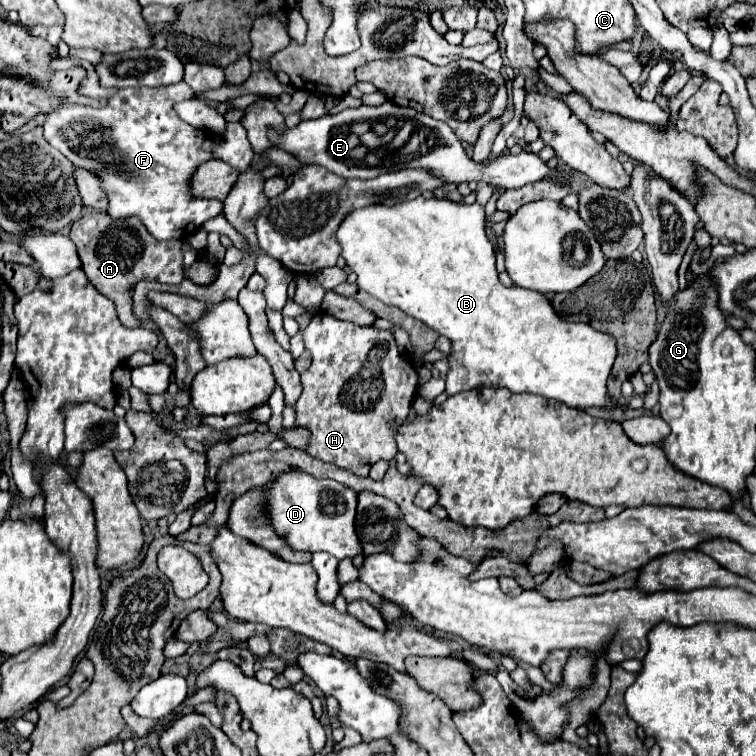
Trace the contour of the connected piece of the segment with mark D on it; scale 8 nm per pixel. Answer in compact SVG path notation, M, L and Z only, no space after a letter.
M290 470L268 484L268 502L268 518L272 520L272 526L288 540L292 548L306 552L328 552L338 560L364 556L354 528L358 504L358 494L354 490L344 488L334 480L316 480L306 472Z

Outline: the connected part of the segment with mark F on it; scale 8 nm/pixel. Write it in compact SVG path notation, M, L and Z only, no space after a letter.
M180 80L178 84L172 86L124 88L118 90L112 98L108 98L104 108L62 104L60 108L52 110L44 122L44 138L48 140L48 144L60 150L76 168L88 170L94 176L98 176L102 190L108 196L108 214L112 218L138 216L148 228L148 232L156 236L156 240L180 238L192 232L194 228L200 228L206 220L223 215L224 203L220 200L196 198L190 192L190 180L202 162L208 162L212 158L222 160L222 140L242 140L244 132L244 126L240 122L226 122L224 132L210 134L206 130L192 128L190 124L180 120L172 106L188 98L186 86L188 84Z

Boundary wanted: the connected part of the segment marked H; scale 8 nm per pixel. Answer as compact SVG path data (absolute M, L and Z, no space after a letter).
M318 312L302 332L302 340L312 354L312 364L302 374L304 392L296 402L294 424L310 432L304 450L356 476L368 476L370 466L378 460L394 460L398 452L394 430L410 412L418 374L400 354L392 332L360 328Z

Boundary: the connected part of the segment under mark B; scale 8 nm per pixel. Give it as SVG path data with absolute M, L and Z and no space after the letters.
M410 200L410 202L400 202L396 206L368 206L356 212L350 212L348 218L344 220L344 224L340 224L336 236L338 242L342 246L342 256L346 258L350 270L354 270L358 274L358 286L364 288L368 294L376 296L378 300L398 306L402 312L406 312L408 316L424 322L426 326L434 328L436 332L440 332L442 336L446 336L452 342L452 350L448 354L448 378L446 378L446 394L454 396L458 392L464 390L472 390L478 386L506 386L512 392L532 392L532 394L540 394L544 398L554 398L560 400L564 404L568 404L570 408L576 410L586 410L586 408L602 408L602 410L614 410L620 406L620 402L612 400L608 396L608 376L612 370L612 364L616 360L616 340L610 334L598 332L592 326L584 324L584 322L566 322L562 320L556 310L552 308L550 300L534 290L522 290L518 286L504 286L498 280L498 272L494 266L494 248L484 232L484 206L480 204L464 204L464 202L450 202L450 200Z

